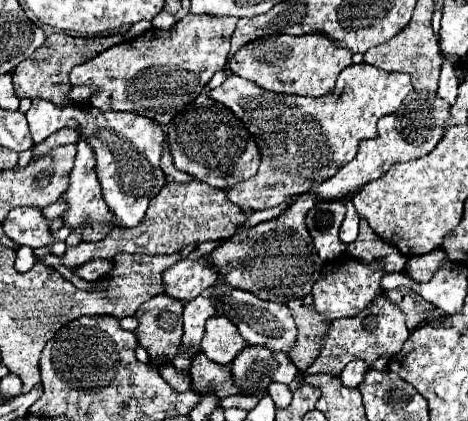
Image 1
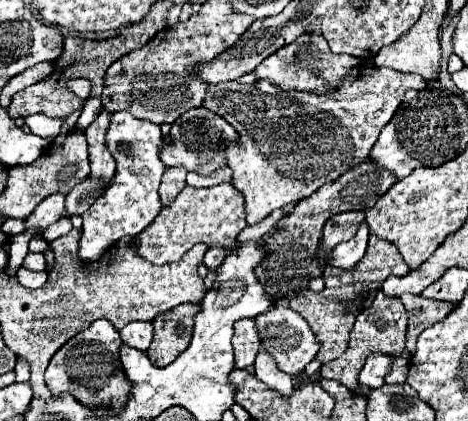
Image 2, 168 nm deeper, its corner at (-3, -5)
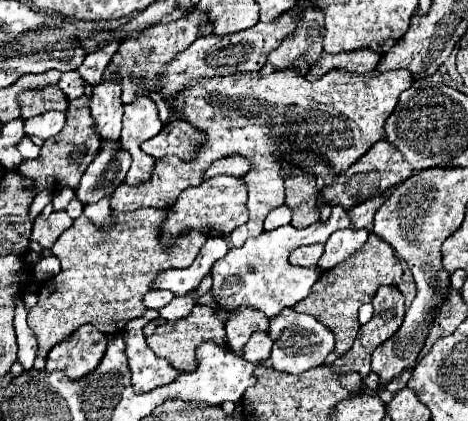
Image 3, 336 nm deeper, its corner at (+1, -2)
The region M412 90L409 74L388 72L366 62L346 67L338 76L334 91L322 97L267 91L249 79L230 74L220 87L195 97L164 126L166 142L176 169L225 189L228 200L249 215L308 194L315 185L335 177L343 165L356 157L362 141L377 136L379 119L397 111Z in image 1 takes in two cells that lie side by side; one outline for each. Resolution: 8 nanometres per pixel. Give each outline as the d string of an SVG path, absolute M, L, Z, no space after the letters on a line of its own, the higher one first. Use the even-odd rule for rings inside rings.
M366 62L346 67L338 76L334 91L322 97L267 91L249 79L230 74L220 87L210 89L207 96L230 109L230 112L243 123L256 141L260 166L254 177L231 185L225 190L228 200L249 215L254 211L282 205L286 200L292 200L298 195L308 194L315 185L323 183L329 177L335 177L343 165L352 161L361 142L377 136L379 119L397 111L402 106L403 99L412 90L413 82L409 74L388 72Z
M207 94L195 97L164 130L174 167L212 187L229 189L254 177L258 171L260 156L256 141L230 109L209 99Z

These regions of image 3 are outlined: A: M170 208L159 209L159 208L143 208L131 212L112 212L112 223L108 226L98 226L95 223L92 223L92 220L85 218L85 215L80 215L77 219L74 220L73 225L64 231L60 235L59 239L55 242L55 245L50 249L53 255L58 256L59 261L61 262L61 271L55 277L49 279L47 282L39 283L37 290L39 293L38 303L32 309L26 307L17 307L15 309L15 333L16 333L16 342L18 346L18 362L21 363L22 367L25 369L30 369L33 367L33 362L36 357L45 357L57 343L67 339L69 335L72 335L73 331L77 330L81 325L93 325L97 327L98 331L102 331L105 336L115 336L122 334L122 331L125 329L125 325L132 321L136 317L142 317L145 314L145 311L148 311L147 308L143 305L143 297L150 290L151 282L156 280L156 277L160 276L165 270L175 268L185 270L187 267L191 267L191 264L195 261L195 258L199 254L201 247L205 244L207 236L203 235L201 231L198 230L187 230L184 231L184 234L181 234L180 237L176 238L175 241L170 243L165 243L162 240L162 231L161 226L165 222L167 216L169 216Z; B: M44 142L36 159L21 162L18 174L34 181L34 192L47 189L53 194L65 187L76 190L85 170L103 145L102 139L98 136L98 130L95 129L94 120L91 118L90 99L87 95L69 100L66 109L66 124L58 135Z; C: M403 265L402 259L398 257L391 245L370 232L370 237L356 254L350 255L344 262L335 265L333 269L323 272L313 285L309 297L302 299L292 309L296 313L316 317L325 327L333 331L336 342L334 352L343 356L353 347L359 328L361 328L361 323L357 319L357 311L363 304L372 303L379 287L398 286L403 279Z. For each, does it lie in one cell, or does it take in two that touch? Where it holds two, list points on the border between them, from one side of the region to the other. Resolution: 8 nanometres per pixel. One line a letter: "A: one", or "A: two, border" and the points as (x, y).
A: two, border (28, 310), (26, 321), (36, 336), (38, 355)
B: one
C: one

